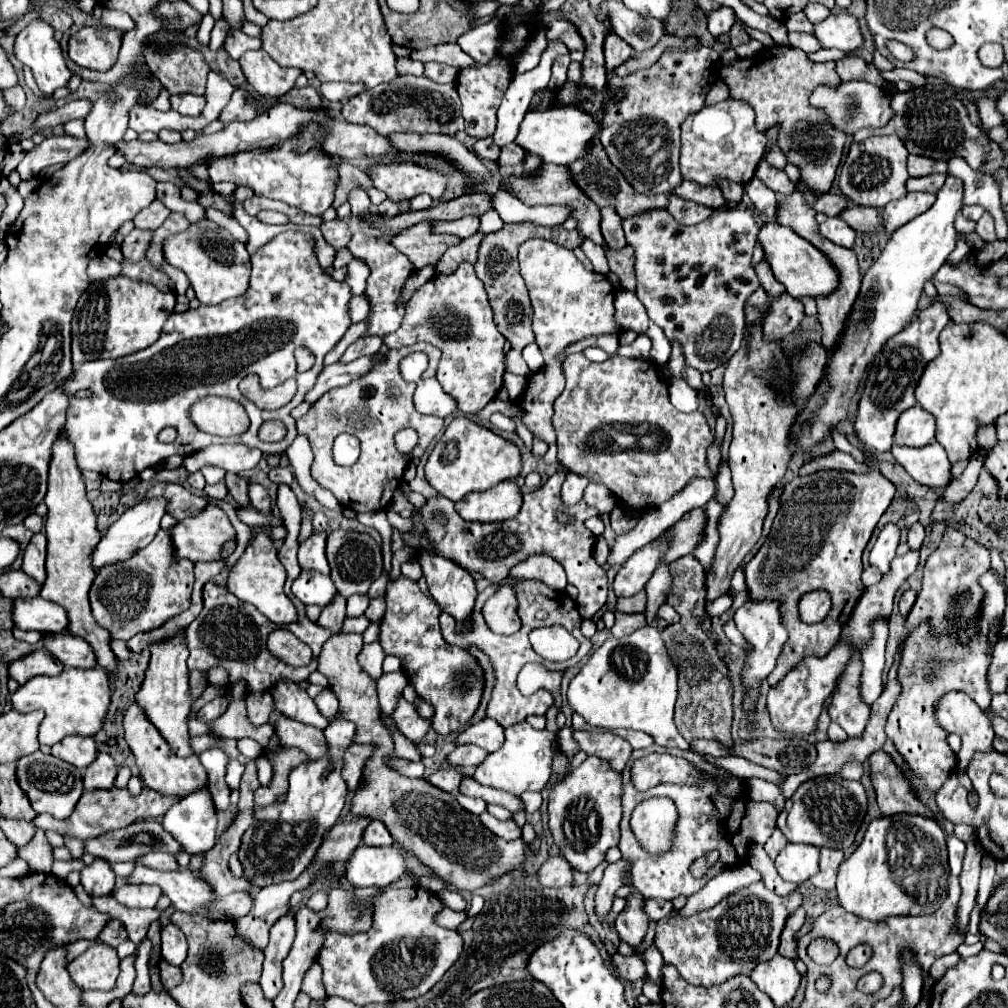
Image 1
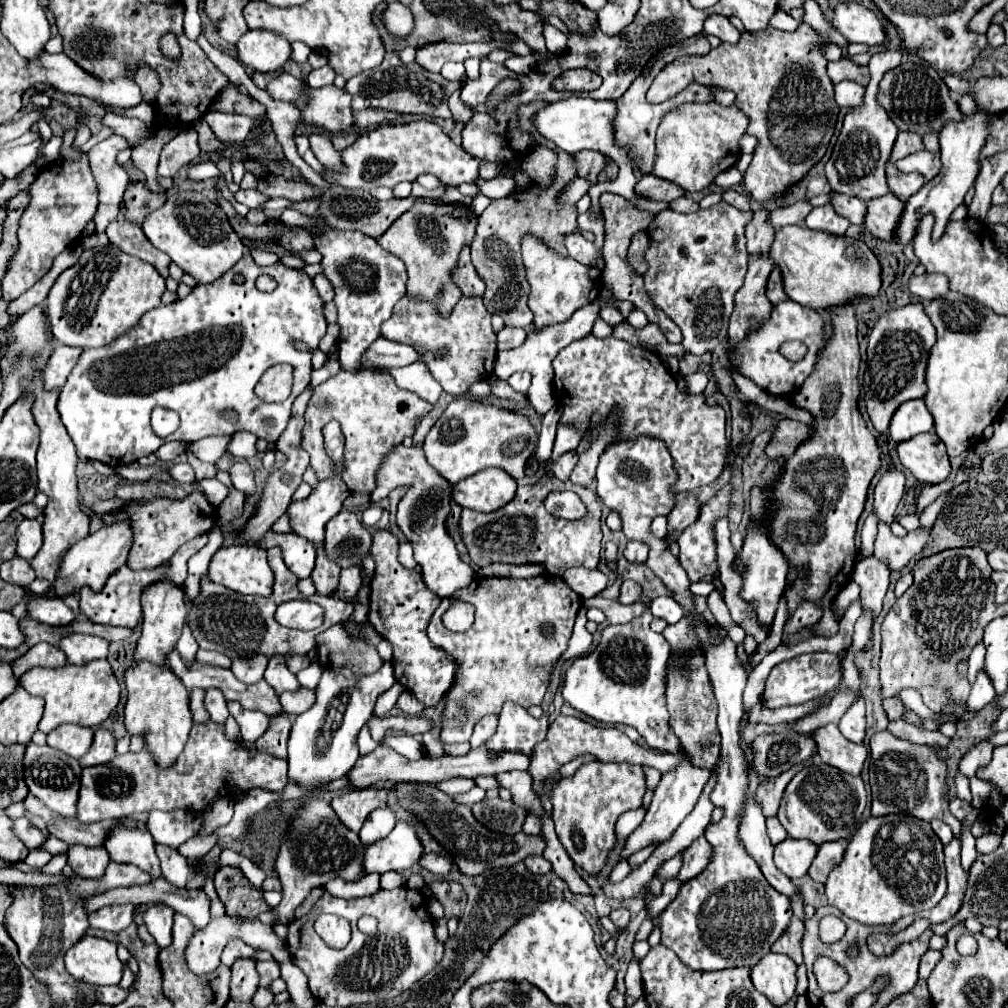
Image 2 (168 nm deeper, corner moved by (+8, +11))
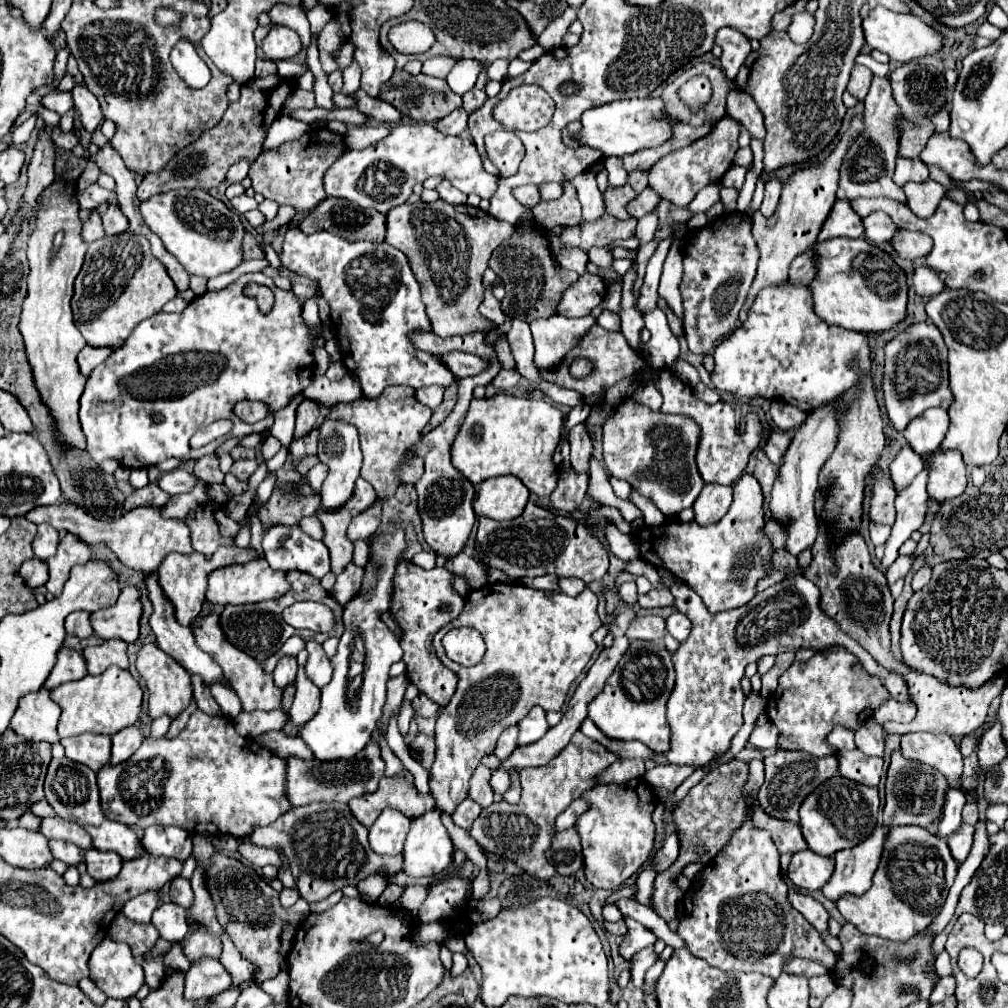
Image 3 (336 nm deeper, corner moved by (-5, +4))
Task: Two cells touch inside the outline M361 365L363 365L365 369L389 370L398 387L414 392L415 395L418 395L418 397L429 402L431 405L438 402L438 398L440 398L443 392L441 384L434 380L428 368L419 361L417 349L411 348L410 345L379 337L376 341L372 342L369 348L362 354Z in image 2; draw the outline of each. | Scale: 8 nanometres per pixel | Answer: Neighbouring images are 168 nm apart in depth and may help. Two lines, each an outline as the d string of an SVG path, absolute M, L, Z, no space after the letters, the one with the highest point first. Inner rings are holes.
M384 337L372 342L361 356L361 365L365 369L389 370L411 365L417 361L419 361L417 349L400 342L386 340Z
M421 361L404 367L391 368L389 372L398 387L414 392L431 405L438 402L443 392L441 384L434 380L428 368Z

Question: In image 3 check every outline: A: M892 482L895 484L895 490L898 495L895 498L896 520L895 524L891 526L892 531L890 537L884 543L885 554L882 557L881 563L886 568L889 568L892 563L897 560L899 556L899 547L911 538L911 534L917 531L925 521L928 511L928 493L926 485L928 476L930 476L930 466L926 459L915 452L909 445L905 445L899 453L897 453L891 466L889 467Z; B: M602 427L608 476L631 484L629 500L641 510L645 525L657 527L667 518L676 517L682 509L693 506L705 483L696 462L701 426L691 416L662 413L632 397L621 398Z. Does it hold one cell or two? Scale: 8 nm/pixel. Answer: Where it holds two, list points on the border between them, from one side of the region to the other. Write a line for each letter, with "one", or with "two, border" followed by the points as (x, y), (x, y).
A: two, border (926, 462), (910, 482), (898, 491)
B: two, border (631, 486), (636, 487), (650, 498), (659, 511), (667, 517)

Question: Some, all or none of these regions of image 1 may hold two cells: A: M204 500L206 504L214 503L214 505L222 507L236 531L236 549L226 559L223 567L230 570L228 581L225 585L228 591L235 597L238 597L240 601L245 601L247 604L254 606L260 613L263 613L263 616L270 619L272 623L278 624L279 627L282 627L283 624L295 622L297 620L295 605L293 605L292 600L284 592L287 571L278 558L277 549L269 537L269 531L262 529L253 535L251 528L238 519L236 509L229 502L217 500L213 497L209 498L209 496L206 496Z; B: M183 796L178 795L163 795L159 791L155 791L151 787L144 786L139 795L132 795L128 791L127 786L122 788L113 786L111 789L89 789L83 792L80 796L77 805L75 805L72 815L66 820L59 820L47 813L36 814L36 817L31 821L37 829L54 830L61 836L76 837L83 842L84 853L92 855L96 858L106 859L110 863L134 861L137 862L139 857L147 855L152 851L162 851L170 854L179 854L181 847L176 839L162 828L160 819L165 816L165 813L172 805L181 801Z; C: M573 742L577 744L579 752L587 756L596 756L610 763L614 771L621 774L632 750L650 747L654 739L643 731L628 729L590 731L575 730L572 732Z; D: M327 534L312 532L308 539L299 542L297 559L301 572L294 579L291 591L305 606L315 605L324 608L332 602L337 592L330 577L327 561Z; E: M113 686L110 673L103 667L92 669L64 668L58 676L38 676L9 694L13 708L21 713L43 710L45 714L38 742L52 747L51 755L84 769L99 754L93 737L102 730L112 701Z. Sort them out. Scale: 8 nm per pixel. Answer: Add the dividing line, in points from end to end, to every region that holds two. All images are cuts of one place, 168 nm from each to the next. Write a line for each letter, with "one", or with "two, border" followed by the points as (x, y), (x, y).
A: two, border (253, 535), (243, 552), (228, 569)
B: two, border (159, 819), (134, 821), (127, 826), (108, 830), (105, 833), (82, 841)
C: two, border (613, 731), (621, 736), (633, 749)
D: two, border (301, 570), (315, 569), (329, 574)
E: two, border (92, 738), (79, 734), (69, 734), (51, 746)

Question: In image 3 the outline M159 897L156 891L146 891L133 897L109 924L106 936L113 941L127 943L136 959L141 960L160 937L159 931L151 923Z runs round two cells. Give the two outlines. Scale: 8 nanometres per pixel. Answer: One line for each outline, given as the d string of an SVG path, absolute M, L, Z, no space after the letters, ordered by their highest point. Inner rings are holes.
M146 891L127 901L122 907L122 913L136 923L151 923L152 913L159 903L159 897L156 891Z
M122 912L111 921L106 936L113 941L127 943L133 956L139 960L143 958L144 953L154 947L160 937L153 923L136 923Z

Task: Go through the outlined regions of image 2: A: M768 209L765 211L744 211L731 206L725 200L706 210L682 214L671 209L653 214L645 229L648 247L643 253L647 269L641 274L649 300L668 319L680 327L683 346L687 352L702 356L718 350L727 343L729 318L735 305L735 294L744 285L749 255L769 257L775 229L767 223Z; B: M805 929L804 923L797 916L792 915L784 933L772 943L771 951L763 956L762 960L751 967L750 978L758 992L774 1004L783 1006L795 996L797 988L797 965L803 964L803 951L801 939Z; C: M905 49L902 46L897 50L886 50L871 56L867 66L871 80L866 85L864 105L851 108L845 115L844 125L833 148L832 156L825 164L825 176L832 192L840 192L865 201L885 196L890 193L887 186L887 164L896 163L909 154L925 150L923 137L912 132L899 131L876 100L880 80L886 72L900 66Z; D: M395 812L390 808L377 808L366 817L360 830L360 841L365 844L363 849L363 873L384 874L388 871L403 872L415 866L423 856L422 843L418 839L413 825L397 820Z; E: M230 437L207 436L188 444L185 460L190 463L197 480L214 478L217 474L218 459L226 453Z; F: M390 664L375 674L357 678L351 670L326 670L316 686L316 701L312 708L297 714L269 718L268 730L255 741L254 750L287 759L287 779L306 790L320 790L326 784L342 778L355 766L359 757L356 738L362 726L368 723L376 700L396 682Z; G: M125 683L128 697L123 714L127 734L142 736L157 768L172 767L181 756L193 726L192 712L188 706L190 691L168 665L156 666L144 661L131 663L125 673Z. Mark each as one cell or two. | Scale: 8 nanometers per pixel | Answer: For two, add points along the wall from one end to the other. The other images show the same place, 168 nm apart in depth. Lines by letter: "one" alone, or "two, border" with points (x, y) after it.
A: two, border (753, 213), (752, 218), (745, 226), (744, 233), (746, 251), (749, 254)
B: two, border (771, 951), (785, 953), (797, 964)
C: two, border (899, 131), (893, 143), (889, 162)
D: two, border (397, 820), (385, 836), (365, 845)
E: two, border (185, 454), (192, 454), (199, 460), (214, 465)
F: two, border (293, 717), (286, 743), (287, 758)
G: one

